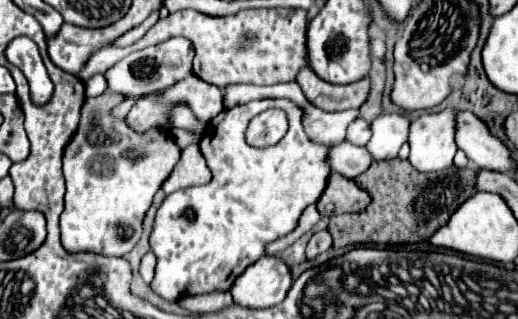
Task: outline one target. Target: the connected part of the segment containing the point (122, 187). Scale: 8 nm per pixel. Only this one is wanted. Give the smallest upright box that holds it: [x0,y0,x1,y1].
[59,92,211,254]

